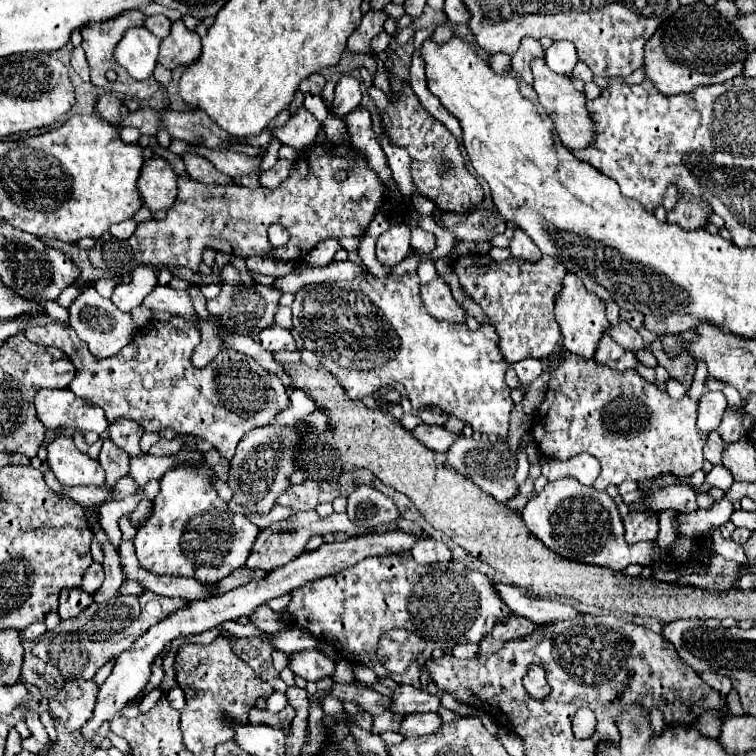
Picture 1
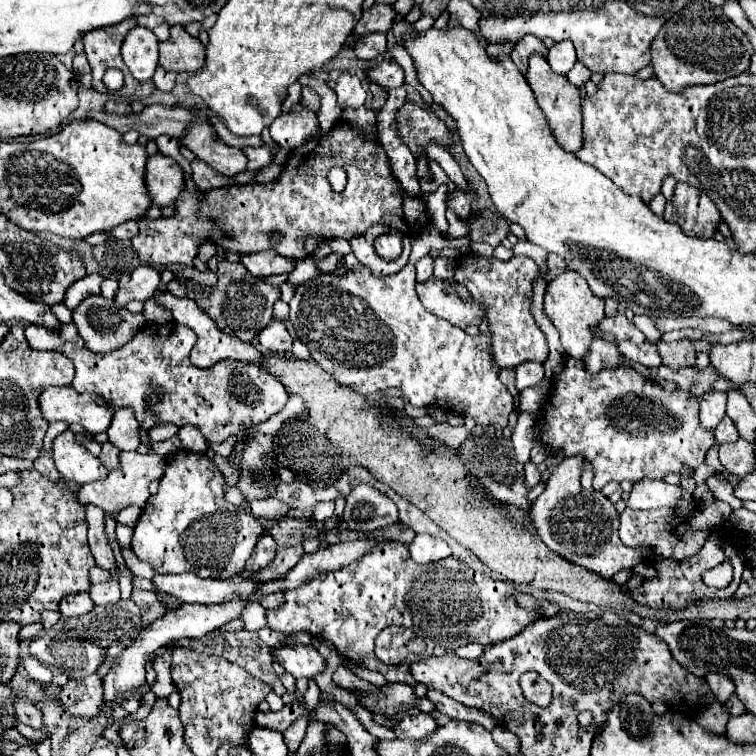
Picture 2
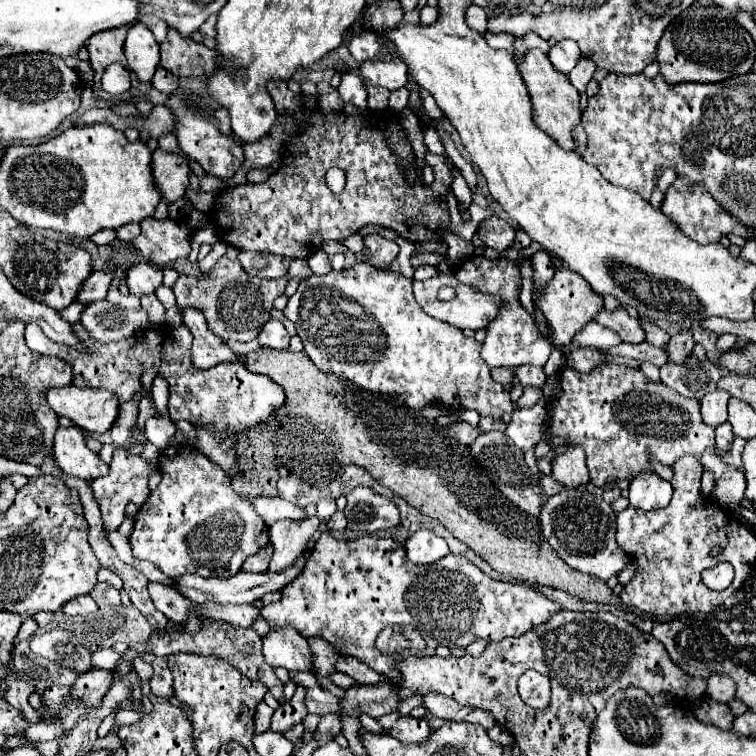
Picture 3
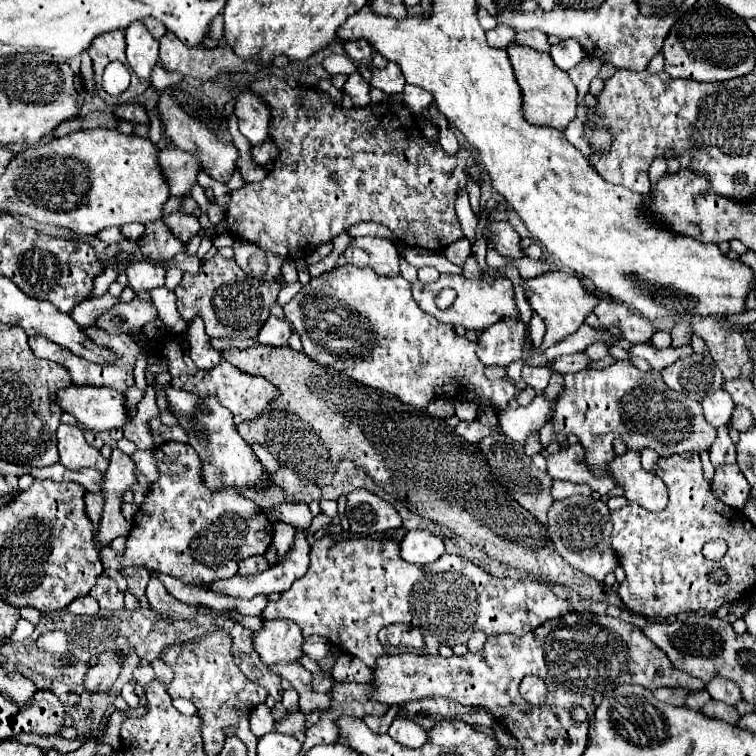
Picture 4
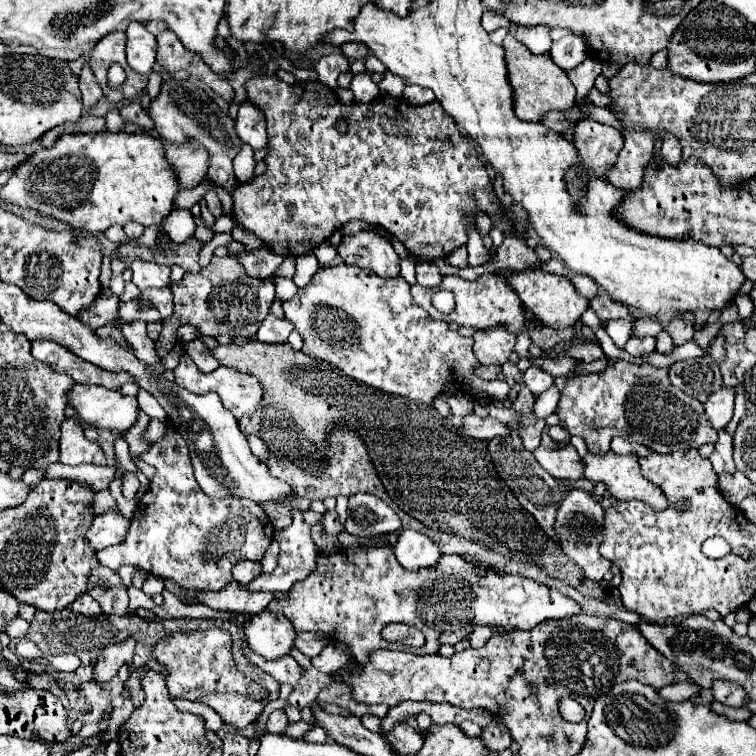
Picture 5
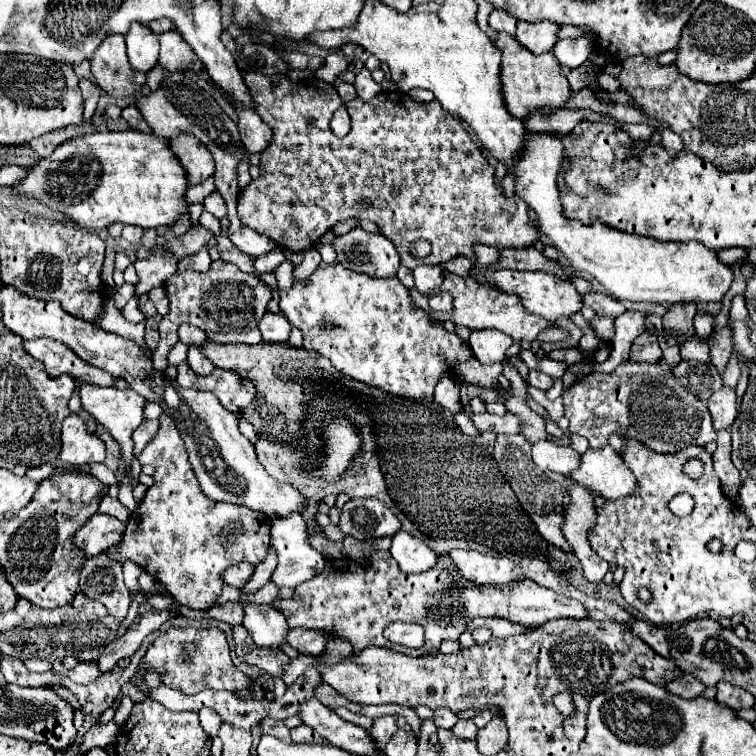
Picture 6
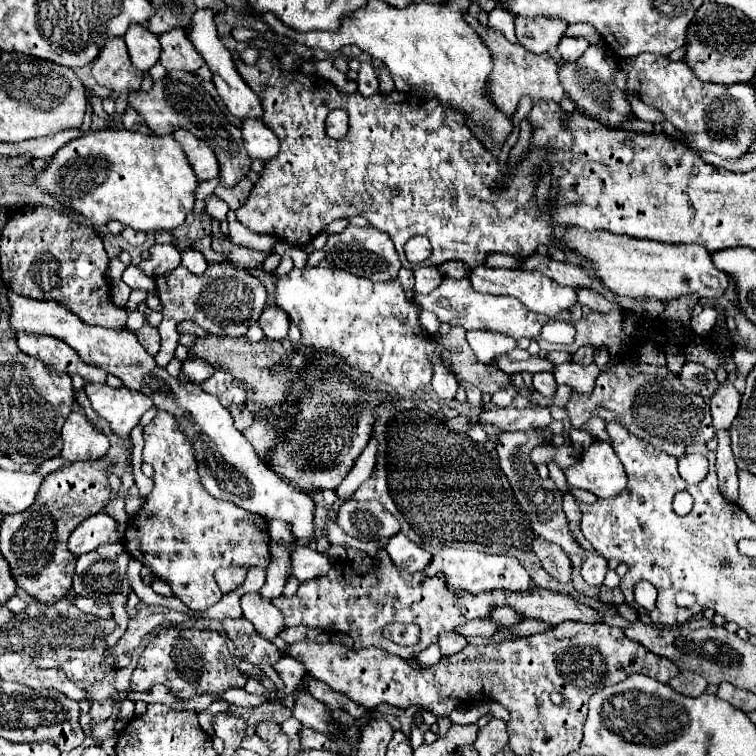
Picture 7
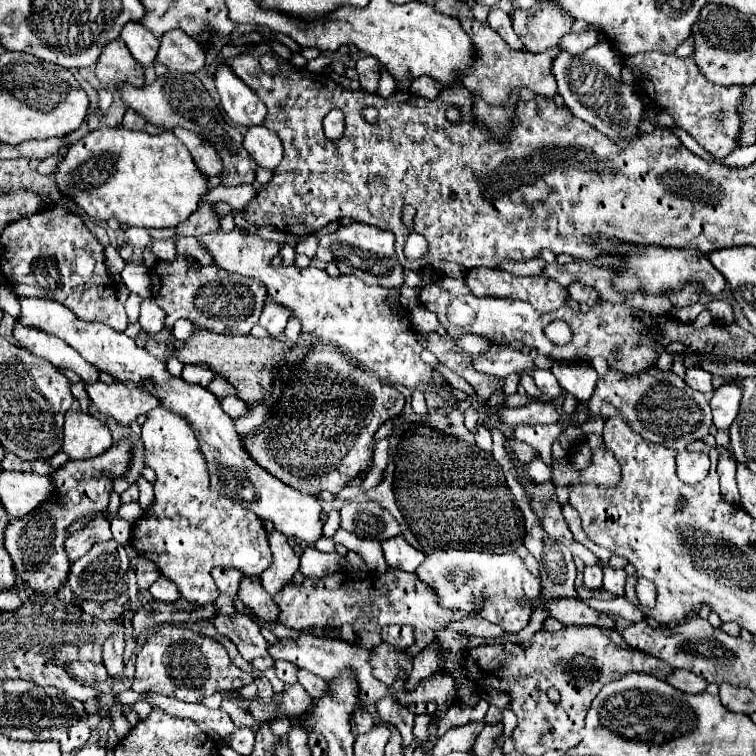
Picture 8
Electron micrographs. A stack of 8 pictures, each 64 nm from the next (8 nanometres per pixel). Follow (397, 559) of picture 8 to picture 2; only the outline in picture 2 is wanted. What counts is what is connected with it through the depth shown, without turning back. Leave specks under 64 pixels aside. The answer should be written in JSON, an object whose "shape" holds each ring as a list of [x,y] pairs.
{"shape":[[[416,534],[416,538],[408,544],[410,556],[418,564],[428,564],[428,562],[438,562],[448,558],[450,546],[442,538],[434,538],[430,534]]]}

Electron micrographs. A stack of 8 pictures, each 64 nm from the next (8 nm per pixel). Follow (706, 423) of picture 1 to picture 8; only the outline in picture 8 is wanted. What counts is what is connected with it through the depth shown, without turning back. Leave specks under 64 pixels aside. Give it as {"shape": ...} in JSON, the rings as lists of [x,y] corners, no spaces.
{"shape":[[[724,382],[718,390],[714,390],[714,396],[710,400],[712,414],[714,414],[714,426],[718,430],[728,430],[734,422],[738,408],[740,408],[742,390],[734,382]]]}

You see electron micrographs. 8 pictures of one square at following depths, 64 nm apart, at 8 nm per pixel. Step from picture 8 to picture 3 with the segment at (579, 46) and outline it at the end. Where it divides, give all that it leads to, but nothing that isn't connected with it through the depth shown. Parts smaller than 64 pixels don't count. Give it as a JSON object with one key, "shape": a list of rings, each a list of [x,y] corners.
{"shape":[[[560,40],[560,42],[556,42],[550,48],[550,54],[548,56],[550,56],[552,66],[558,72],[568,74],[576,66],[576,62],[580,58],[580,50],[578,50],[578,44],[576,42],[572,42],[572,40]]]}

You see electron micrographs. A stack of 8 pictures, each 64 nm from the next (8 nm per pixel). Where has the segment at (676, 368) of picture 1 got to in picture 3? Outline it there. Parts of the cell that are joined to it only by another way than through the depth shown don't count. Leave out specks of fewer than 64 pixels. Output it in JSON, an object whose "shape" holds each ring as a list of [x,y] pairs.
{"shape":[[[682,330],[670,338],[670,342],[666,344],[664,350],[666,350],[668,362],[684,364],[684,360],[688,360],[692,356],[692,348],[694,348],[692,330]]]}

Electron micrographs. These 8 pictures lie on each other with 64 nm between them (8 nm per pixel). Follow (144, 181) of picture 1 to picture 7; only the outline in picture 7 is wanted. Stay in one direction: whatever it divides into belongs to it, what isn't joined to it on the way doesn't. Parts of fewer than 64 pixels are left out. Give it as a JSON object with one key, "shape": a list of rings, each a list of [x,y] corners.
{"shape":[[[176,132],[174,140],[182,146],[194,174],[198,180],[210,180],[218,176],[218,160],[214,156],[214,152],[196,136],[192,136],[190,132]]]}

